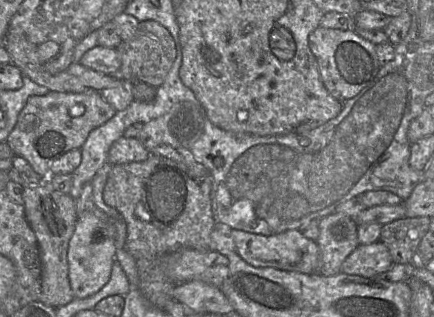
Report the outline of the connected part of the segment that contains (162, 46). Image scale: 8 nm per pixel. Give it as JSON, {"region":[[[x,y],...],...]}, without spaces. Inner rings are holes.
{"region":[[[154,20],[140,21],[135,37],[128,41],[121,41],[116,49],[121,59],[118,77],[154,87],[163,84],[176,58],[176,45],[171,33]]]}

